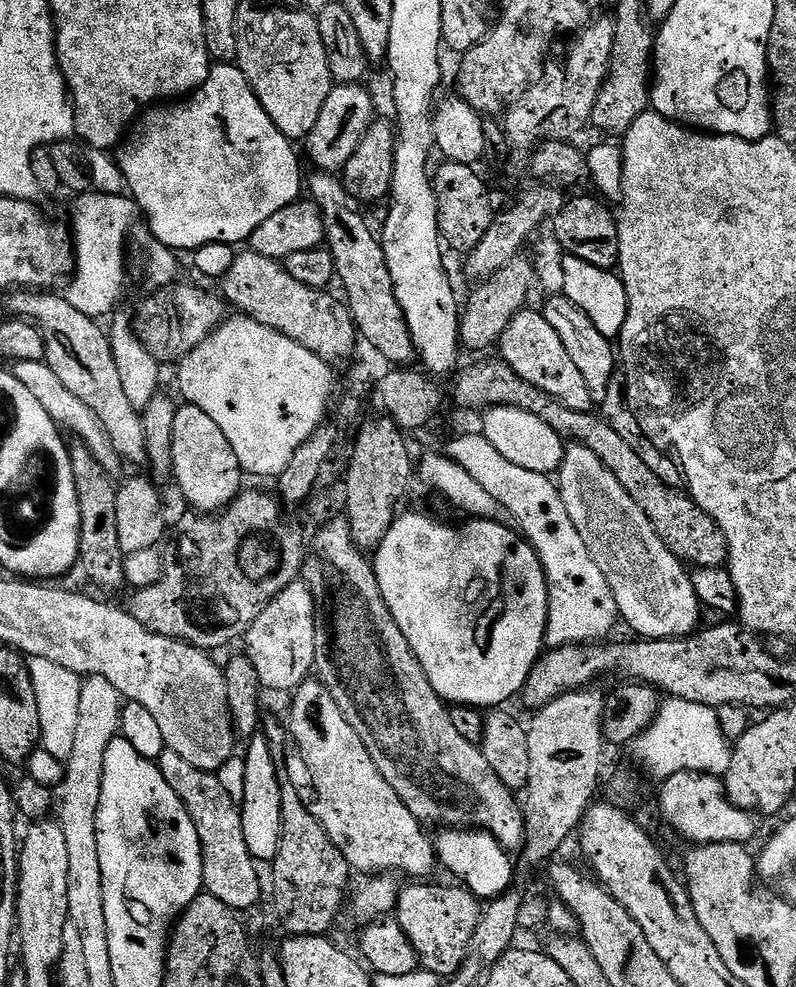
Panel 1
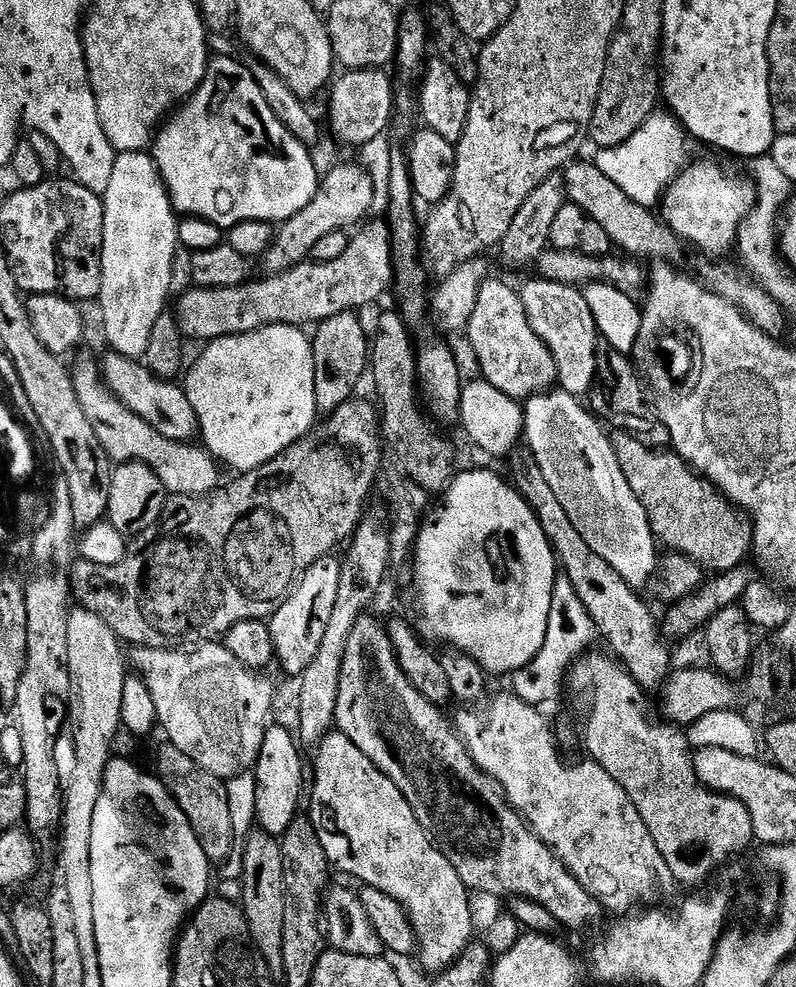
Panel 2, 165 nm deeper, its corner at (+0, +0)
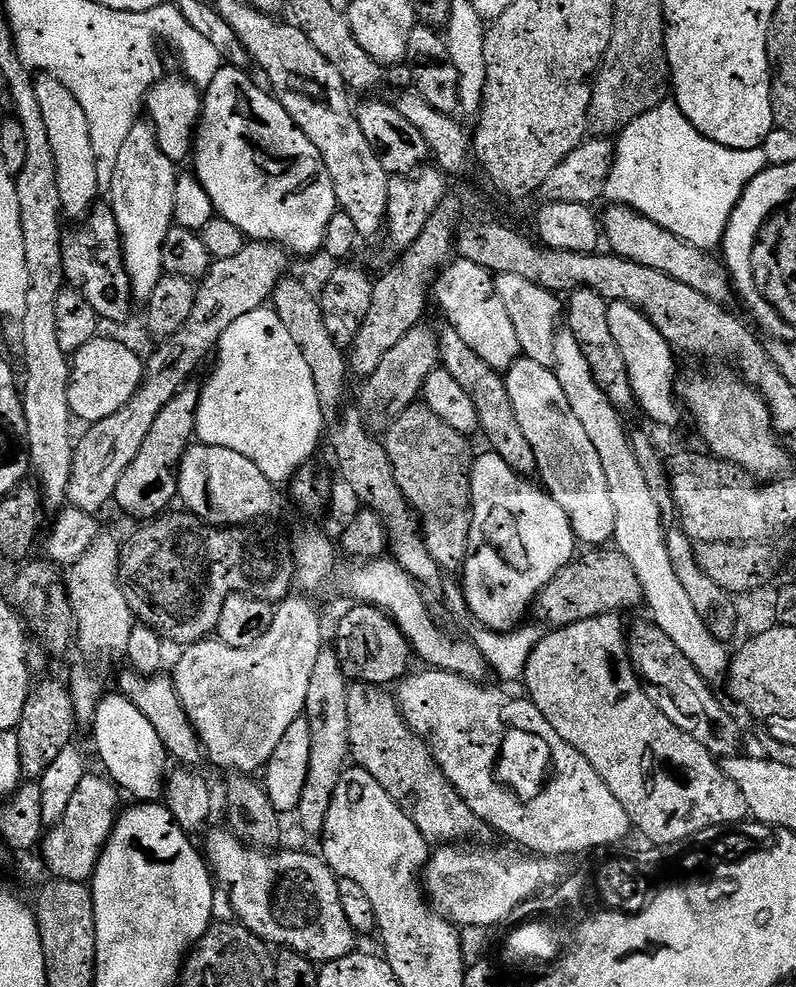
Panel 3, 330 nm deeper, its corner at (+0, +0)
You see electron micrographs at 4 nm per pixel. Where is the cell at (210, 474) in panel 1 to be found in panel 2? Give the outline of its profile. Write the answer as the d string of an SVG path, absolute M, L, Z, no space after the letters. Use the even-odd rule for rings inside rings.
M109 351L107 355L108 357L102 360L104 382L123 404L134 410L134 414L138 414L138 418L150 422L150 426L154 426L158 434L171 440L192 442L199 437L198 414L194 414L194 406L190 406L190 398L179 383L161 380L140 360L119 356L114 351Z

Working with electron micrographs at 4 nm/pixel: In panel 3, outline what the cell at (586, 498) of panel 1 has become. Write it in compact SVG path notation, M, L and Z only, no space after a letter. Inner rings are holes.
M523 358L511 364L506 379L514 414L518 414L518 422L534 450L539 483L544 491L552 495L554 502L566 510L581 545L607 545L604 543L607 540L609 543L616 535L616 515L614 502L610 502L610 486L606 486L606 474L590 437L578 423L578 418L574 418L570 402L566 402L562 382L558 382L555 371L549 365Z

